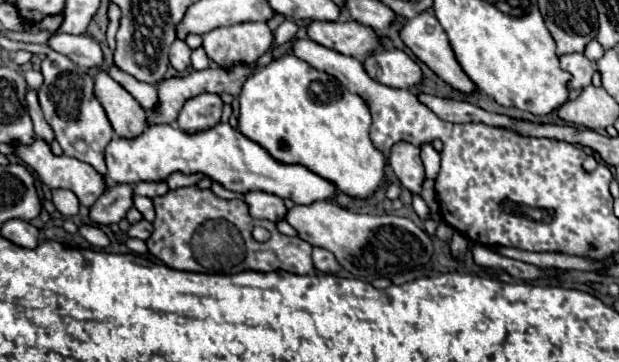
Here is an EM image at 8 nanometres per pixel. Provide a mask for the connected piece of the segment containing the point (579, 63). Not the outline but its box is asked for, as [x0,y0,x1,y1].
[560,54,594,90]

